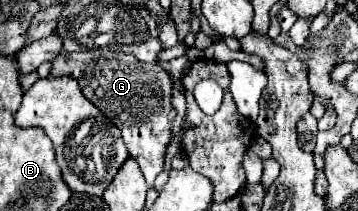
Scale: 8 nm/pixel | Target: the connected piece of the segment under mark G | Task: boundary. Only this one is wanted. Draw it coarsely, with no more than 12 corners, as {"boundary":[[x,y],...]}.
{"boundary":[[107,48],[59,54],[121,130],[147,184],[163,170],[175,110],[159,64]]}

